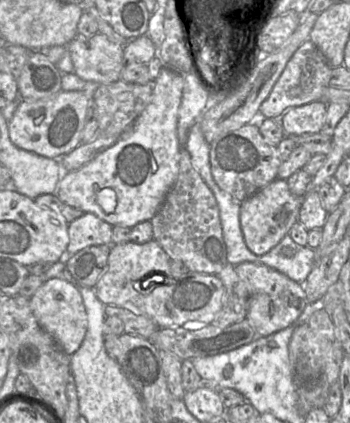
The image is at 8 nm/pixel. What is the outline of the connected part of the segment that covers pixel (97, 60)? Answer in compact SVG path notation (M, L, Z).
M77 35L67 46L74 73L85 81L109 84L118 81L123 69L123 49L106 35Z

